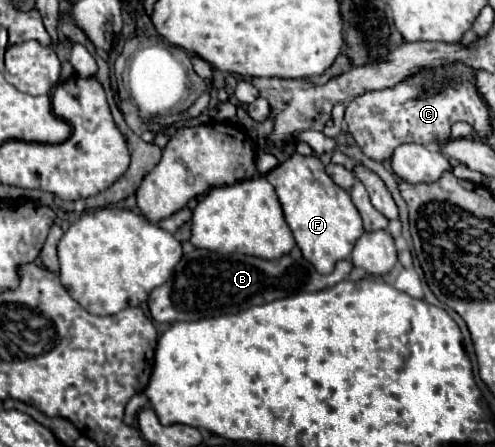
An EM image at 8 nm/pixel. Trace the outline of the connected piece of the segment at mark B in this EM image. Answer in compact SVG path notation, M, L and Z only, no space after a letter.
M193 250L191 254L183 254L171 278L151 292L147 306L155 322L201 320L221 314L235 314L255 304L265 304L283 296L331 288L343 278L347 278L351 268L353 264L349 260L341 260L335 264L331 274L319 274L307 260L293 260L291 256L263 260L243 254L231 256L209 250Z

